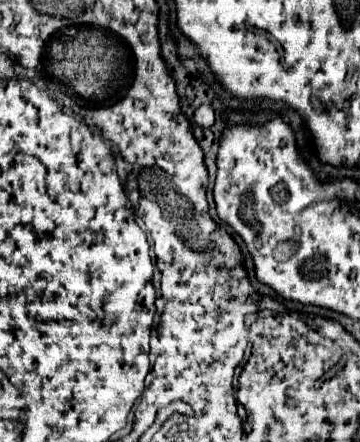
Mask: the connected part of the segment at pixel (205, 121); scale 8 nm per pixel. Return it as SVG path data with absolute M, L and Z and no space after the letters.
M208 101L196 109L194 121L204 128L209 128L214 124L215 113L212 107L212 101Z

